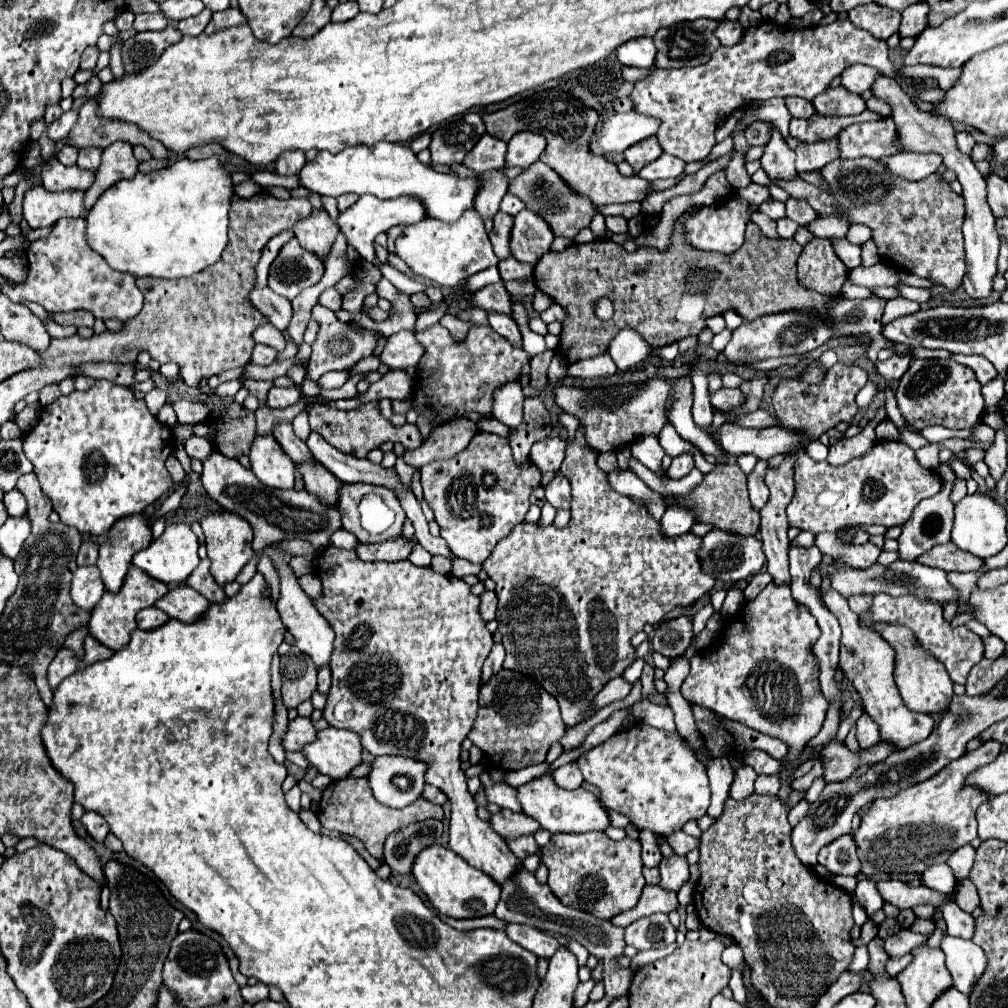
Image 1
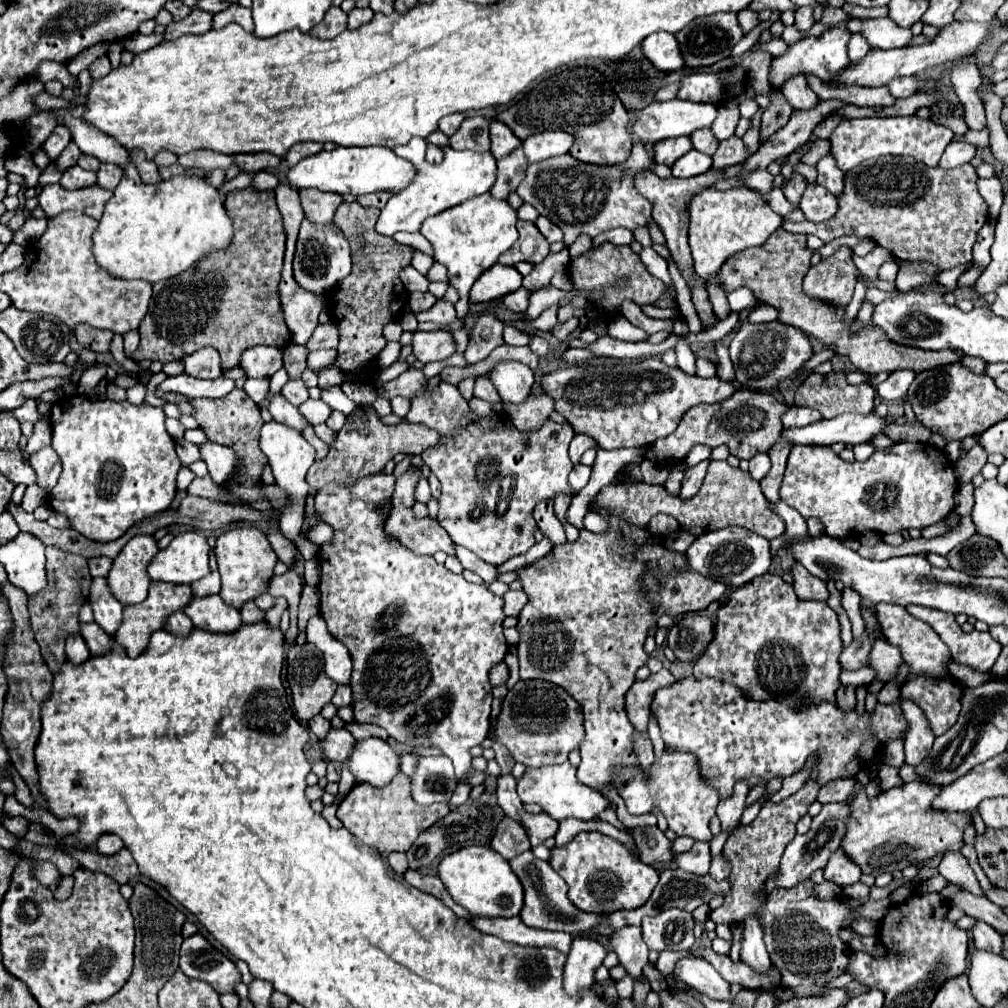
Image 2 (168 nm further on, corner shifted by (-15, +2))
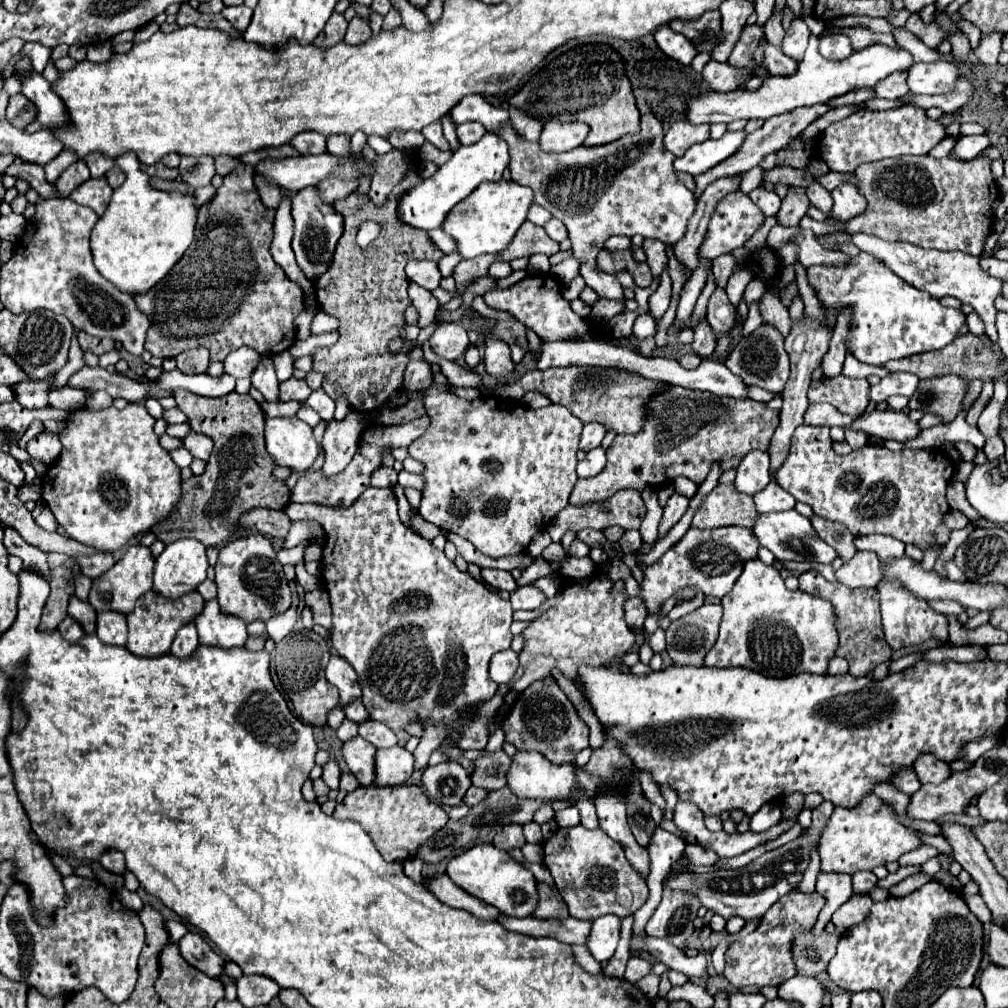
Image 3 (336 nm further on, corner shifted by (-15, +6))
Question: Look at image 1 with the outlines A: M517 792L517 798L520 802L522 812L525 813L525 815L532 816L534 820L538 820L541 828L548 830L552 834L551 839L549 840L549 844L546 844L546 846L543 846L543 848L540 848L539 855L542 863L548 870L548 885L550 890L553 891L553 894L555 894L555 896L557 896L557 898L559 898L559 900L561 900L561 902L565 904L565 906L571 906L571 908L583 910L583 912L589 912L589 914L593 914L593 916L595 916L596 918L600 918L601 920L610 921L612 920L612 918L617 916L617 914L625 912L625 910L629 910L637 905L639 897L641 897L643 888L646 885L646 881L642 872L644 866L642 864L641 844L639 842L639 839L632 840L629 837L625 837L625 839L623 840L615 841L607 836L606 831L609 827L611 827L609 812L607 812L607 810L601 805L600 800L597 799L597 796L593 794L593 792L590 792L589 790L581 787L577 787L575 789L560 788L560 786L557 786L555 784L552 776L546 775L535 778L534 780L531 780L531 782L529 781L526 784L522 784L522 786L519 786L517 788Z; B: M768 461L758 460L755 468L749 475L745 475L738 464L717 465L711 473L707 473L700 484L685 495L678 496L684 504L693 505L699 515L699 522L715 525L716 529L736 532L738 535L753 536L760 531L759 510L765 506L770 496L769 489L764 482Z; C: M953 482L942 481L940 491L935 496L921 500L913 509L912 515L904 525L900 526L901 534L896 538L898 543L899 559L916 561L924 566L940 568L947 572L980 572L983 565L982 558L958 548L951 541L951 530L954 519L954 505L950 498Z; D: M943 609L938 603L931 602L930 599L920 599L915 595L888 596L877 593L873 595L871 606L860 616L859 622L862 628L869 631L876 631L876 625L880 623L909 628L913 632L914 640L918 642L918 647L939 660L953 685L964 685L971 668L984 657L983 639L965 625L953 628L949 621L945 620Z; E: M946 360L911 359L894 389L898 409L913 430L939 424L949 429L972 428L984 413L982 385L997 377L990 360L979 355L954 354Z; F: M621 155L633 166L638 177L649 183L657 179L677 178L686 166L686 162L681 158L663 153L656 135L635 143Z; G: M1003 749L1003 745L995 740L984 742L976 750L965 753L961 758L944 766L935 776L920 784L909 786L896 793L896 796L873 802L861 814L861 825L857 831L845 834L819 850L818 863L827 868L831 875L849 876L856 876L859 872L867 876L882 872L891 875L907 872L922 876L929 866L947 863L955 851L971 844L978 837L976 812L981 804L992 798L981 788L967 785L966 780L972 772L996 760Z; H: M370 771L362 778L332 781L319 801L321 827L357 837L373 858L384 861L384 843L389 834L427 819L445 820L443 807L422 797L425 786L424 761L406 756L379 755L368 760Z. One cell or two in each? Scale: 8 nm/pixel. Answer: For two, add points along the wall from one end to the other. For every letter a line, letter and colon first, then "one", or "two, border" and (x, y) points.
A: two, border (605, 831), (589, 830), (583, 833), (557, 832), (552, 834)
B: two, border (747, 475), (745, 482), (749, 503), (757, 511)
C: two, border (950, 541), (936, 543), (915, 560)
D: one
E: two, border (950, 359), (967, 366), (981, 385)
F: two, border (663, 153), (656, 160), (643, 166), (637, 174)
G: two, border (853, 832), (853, 842), (861, 864), (860, 871)
H: two, border (365, 777), (370, 792), (384, 805), (399, 808), (421, 797)

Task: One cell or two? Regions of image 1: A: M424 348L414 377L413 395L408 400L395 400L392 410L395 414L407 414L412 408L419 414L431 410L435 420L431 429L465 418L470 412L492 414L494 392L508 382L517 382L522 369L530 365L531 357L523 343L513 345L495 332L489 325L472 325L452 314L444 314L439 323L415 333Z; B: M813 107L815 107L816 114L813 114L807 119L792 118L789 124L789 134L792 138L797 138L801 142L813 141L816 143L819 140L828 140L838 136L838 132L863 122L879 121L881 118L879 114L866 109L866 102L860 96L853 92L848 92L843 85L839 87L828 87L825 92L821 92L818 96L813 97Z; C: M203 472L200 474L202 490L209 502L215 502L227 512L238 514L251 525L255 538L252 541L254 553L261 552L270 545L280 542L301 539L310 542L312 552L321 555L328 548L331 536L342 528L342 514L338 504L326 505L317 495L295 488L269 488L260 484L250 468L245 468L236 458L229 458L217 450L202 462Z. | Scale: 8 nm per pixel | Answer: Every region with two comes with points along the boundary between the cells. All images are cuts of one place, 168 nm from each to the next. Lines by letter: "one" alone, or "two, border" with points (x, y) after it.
A: two, border (438, 323), (445, 327), (457, 340), (463, 339), (472, 325)
B: two, border (866, 109), (850, 115), (827, 116), (816, 114)
C: one

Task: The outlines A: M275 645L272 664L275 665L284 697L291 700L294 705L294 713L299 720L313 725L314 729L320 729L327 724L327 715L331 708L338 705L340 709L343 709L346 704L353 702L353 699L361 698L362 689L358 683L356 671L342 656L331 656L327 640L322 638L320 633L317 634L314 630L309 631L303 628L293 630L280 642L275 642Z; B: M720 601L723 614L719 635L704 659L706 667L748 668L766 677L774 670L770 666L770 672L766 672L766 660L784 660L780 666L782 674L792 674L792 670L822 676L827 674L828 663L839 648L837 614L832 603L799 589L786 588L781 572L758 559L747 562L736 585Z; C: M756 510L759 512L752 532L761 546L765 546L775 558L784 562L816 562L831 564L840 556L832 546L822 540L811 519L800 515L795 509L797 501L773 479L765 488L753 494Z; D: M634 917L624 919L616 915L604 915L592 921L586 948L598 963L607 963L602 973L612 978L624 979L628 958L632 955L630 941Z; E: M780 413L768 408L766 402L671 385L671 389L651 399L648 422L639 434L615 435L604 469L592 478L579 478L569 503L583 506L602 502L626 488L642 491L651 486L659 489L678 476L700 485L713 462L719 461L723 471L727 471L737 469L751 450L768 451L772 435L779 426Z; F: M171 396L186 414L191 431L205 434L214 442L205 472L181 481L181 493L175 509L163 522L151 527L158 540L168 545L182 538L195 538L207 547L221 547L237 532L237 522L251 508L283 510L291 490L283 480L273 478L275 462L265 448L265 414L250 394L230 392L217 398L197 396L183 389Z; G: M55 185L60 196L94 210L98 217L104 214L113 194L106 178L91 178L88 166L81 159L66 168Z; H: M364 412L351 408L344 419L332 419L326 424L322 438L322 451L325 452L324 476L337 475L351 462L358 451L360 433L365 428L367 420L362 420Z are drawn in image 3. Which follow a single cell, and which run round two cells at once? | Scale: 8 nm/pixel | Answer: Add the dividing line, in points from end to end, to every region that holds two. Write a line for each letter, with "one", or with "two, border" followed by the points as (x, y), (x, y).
A: two, border (331, 656), (325, 665), (324, 675), (337, 690), (337, 704)
B: one
C: two, border (794, 509), (776, 511), (759, 513)
D: two, border (621, 919), (616, 948), (611, 957), (605, 962)
E: one
F: one
G: two, border (90, 178), (75, 187), (68, 196)
H: one

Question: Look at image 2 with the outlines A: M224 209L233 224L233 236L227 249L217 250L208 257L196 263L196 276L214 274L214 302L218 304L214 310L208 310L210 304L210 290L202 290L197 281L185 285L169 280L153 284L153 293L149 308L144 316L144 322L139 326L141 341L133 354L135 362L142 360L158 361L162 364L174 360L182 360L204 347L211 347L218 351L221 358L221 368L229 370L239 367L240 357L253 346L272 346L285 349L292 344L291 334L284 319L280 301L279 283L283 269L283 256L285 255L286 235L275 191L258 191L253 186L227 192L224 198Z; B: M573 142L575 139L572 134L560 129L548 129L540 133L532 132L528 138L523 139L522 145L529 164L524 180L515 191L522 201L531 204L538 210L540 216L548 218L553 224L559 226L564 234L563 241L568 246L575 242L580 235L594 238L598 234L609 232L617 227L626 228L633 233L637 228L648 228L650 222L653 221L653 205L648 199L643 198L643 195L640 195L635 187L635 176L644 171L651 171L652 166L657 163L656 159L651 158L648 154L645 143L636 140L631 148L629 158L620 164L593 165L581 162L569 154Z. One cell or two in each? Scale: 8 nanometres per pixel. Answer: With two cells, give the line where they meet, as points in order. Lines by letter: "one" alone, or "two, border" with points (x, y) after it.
A: one
B: two, border (568, 153), (548, 157), (529, 163)

